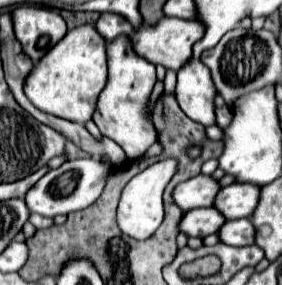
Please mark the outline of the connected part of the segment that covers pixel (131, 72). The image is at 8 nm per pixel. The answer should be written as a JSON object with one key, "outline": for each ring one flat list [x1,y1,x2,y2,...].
{"outline":[[125,35,107,43,106,51,107,67,109,67,107,83,99,95,99,103,97,103,93,121,97,123,97,127,101,129,101,133,105,137,109,137,121,145,121,149,125,151,127,157,143,155,153,145,153,141,157,141,157,131,151,123,151,119,147,117,147,101,149,101,151,89,157,81,155,65,151,65,149,61,139,57,133,51,131,41]]}

